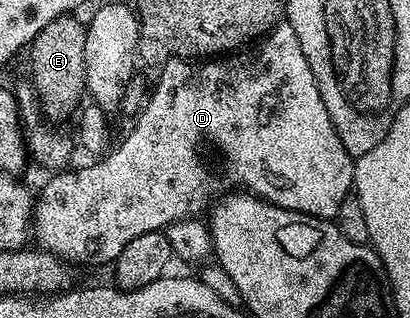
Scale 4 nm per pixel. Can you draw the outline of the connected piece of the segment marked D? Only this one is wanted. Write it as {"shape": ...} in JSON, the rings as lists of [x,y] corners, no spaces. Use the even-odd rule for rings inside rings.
{"shape":[[[286,22],[276,24],[254,46],[236,51],[226,58],[211,58],[206,62],[192,62],[187,58],[171,58],[166,62],[168,64],[164,66],[163,73],[160,74],[159,81],[156,82],[155,89],[151,92],[151,101],[144,106],[139,121],[131,128],[131,133],[115,149],[112,147],[106,155],[99,158],[104,158],[104,160],[99,160],[96,164],[89,165],[88,168],[79,168],[76,172],[71,172],[72,170],[56,171],[52,175],[55,177],[44,186],[43,193],[40,196],[38,193],[33,204],[33,236],[34,239],[35,236],[39,239],[38,247],[42,251],[52,252],[54,256],[59,256],[68,262],[76,262],[75,260],[114,262],[121,254],[121,250],[125,250],[125,246],[129,246],[129,242],[133,242],[133,238],[137,238],[140,234],[166,229],[168,224],[173,224],[176,220],[194,217],[203,207],[203,211],[208,207],[207,195],[210,192],[227,194],[236,186],[242,186],[259,199],[266,200],[268,204],[288,208],[290,212],[305,212],[308,216],[329,221],[334,221],[340,215],[357,183],[357,164],[351,153],[345,150],[345,146],[333,126],[329,110],[325,110],[321,90],[317,90],[313,70],[301,50],[301,42],[291,24]]]}

